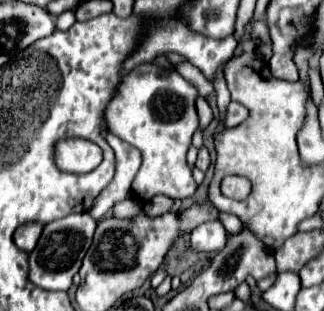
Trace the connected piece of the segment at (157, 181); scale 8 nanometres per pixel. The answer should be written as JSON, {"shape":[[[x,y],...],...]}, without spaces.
{"shape":[[[150,62],[132,68],[108,104],[104,112],[104,124],[108,132],[142,152],[142,166],[134,180],[134,194],[140,200],[146,202],[156,194],[182,200],[193,196],[197,190],[192,169],[186,164],[186,152],[192,134],[198,128],[198,114],[194,108],[196,96],[196,88],[192,88],[190,82],[180,74],[174,70],[164,70],[164,74],[158,74],[158,66]]]}

